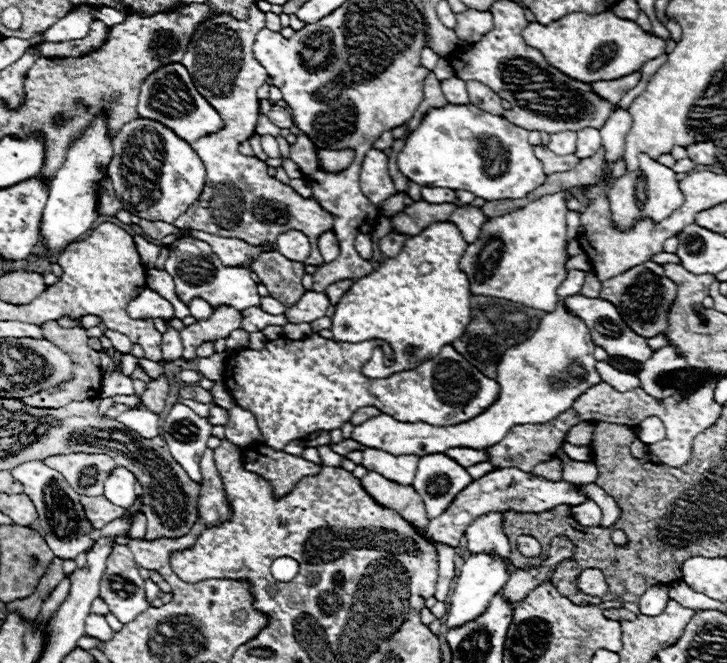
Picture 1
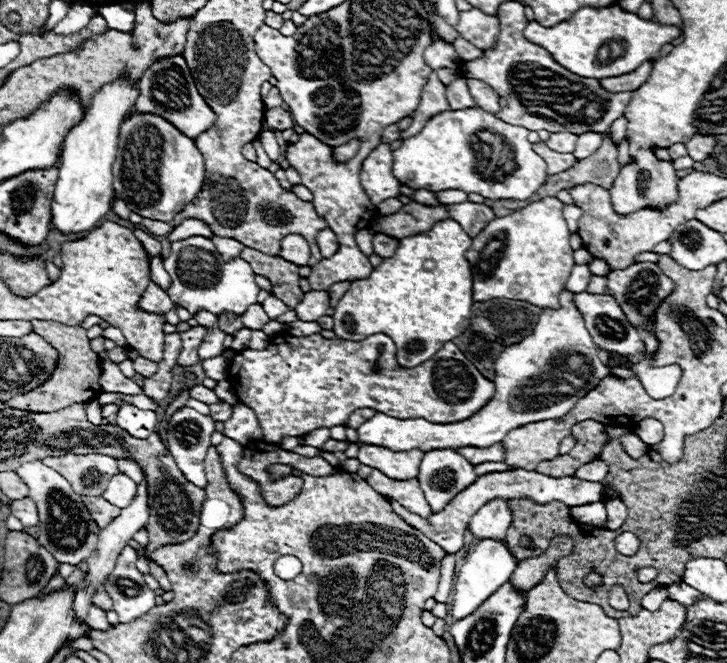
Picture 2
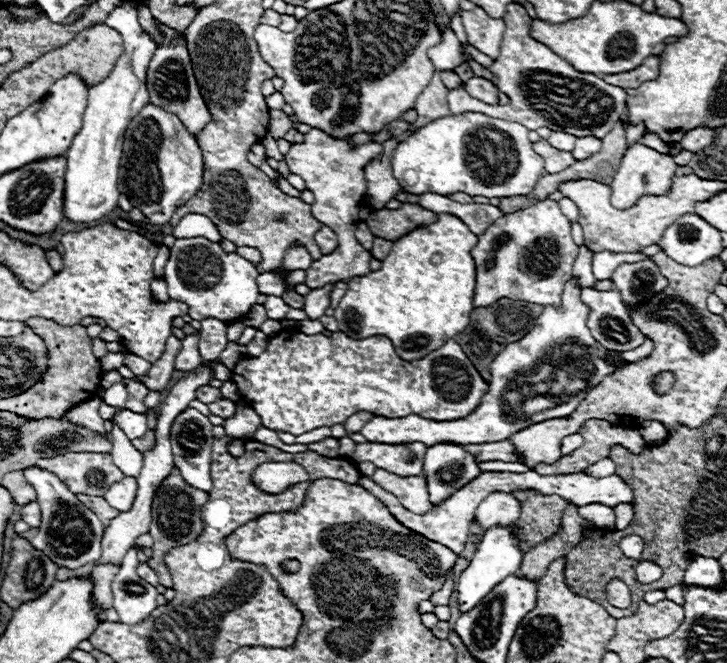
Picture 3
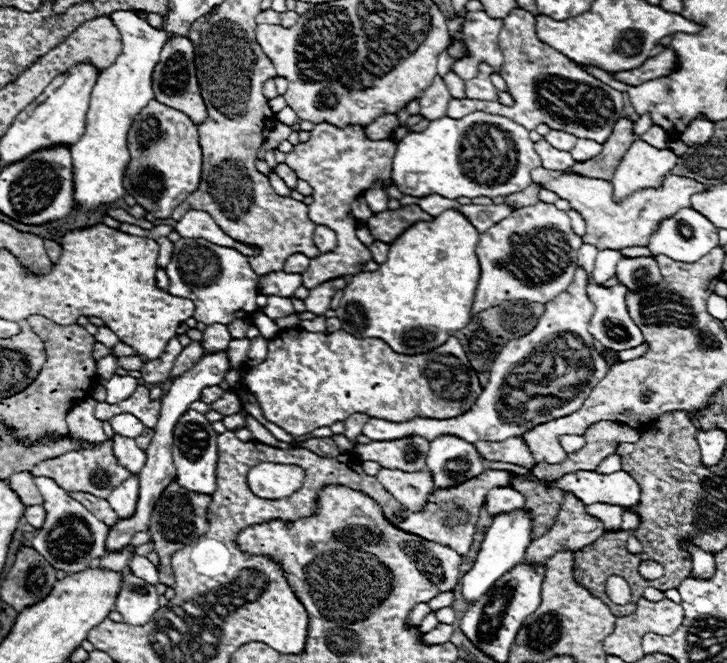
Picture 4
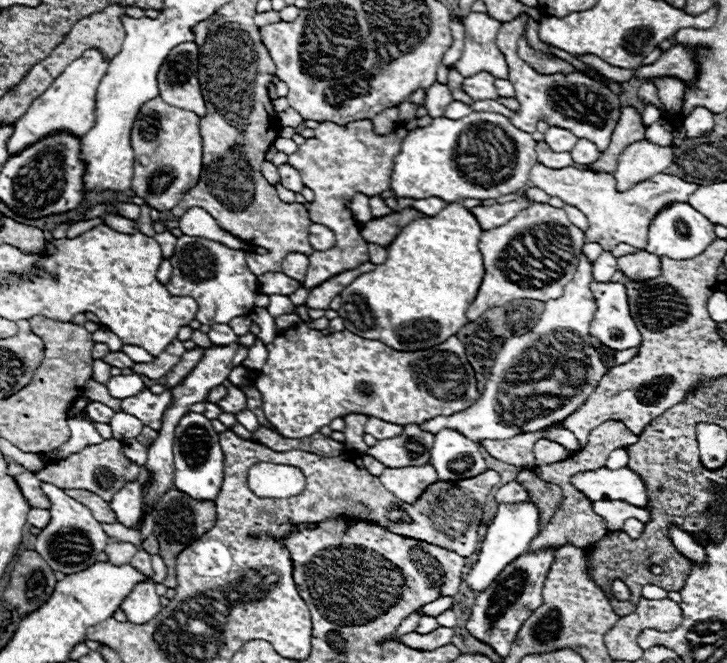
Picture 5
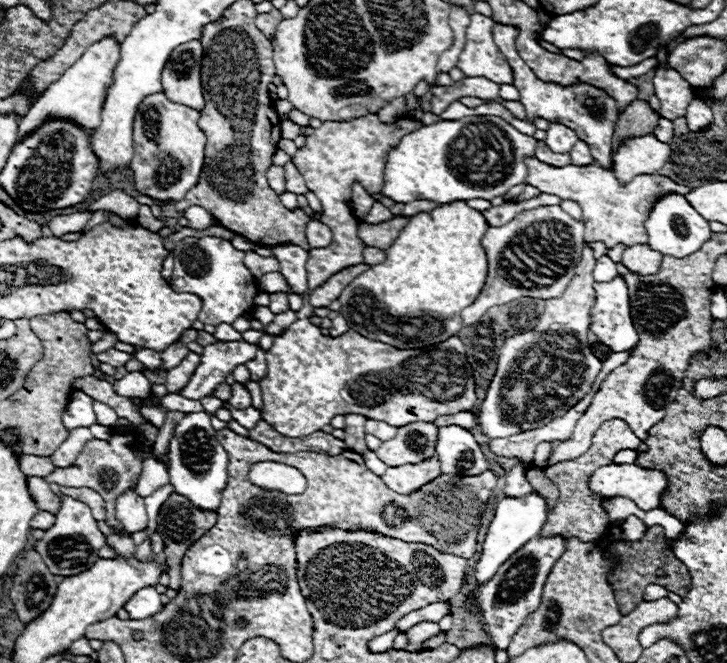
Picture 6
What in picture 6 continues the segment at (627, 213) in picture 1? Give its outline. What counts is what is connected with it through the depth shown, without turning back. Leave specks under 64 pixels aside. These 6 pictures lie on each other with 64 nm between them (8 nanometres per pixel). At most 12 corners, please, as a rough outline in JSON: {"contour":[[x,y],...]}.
{"contour":[[654,134],[626,140],[616,152],[620,184],[656,174],[670,146]]}

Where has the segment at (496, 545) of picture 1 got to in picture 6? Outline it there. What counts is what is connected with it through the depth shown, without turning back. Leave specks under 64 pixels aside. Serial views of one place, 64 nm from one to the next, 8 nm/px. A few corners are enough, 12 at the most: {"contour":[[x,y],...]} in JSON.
{"contour":[[516,464],[506,478],[504,496],[528,496],[524,474],[532,464]]}

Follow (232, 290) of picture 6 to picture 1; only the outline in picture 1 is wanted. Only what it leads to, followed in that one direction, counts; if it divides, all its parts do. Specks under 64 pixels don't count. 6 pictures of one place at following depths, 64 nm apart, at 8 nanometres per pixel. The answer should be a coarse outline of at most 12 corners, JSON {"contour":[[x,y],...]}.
{"contour":[[202,240],[170,244],[164,270],[182,302],[260,306],[250,268],[228,268]]}

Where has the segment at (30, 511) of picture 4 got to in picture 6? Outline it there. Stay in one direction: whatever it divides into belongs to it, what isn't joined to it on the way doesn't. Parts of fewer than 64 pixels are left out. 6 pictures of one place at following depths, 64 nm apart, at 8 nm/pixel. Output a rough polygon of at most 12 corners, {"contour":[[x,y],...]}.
{"contour":[[40,512],[30,520],[32,528],[48,530],[54,514]]}

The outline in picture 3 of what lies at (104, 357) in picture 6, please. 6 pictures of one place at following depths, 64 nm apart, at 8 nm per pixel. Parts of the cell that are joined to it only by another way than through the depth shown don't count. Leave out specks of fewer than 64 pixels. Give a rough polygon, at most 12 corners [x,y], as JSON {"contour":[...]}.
{"contour":[[128,354],[126,364],[136,376],[146,376],[150,362],[136,354]]}

